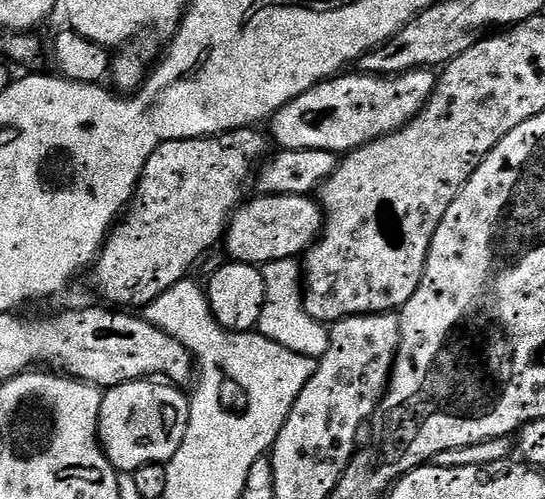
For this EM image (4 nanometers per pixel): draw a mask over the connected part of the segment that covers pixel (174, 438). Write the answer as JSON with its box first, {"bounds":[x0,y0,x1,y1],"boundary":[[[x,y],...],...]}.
{"bounds":[99,379,191,473],"boundary":[[[139,379],[136,383],[126,383],[110,388],[104,394],[99,414],[99,441],[103,454],[111,462],[116,472],[134,473],[139,467],[150,463],[170,463],[185,437],[185,429],[191,420],[191,404],[188,396],[180,388],[166,381]]]}

